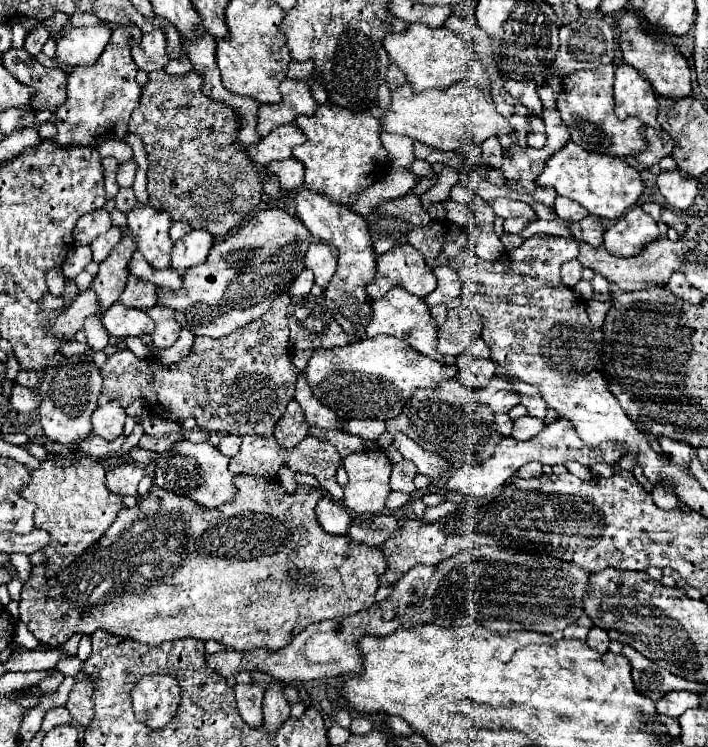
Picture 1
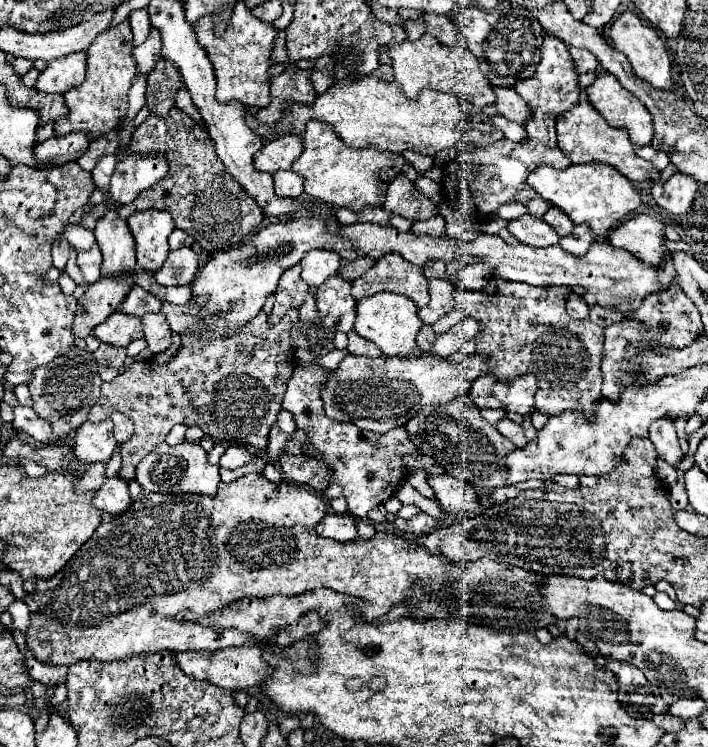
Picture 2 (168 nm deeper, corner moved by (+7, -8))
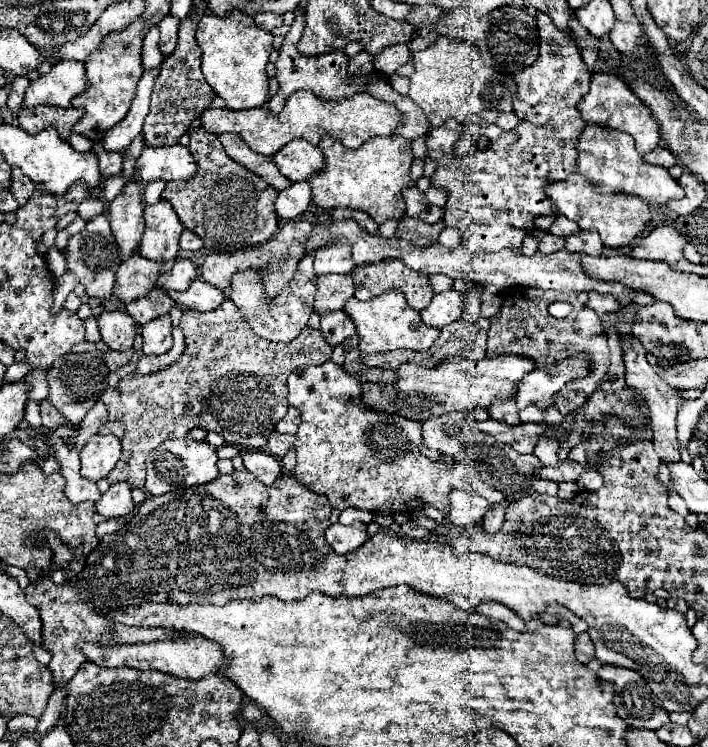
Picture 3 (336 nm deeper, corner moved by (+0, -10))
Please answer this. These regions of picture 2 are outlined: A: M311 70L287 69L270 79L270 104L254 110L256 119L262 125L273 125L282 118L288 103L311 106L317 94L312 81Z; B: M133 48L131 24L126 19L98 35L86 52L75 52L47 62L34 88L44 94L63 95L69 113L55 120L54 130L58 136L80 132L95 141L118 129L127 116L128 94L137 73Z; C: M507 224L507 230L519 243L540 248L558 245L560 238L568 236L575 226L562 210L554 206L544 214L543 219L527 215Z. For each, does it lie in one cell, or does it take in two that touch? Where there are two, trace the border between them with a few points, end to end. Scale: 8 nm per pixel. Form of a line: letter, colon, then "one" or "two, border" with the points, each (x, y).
A: one
B: two, border (86, 52), (84, 56), (86, 65), (83, 81), (70, 87), (62, 94)
C: two, border (543, 218), (552, 228), (560, 237)

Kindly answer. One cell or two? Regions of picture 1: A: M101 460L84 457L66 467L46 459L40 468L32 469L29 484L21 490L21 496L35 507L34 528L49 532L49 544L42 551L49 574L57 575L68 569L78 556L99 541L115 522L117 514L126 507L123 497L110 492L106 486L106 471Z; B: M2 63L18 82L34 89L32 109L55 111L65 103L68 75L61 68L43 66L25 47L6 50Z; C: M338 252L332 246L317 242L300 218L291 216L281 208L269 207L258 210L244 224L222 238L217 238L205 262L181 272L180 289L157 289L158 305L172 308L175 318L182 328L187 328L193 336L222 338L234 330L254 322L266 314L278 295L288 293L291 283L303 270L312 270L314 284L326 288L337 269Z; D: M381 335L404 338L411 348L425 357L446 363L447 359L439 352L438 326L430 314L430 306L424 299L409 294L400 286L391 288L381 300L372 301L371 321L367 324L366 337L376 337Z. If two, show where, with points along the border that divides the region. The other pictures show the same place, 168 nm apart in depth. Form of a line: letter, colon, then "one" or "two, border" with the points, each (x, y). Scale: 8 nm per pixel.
A: one
B: one
C: two, border (316, 242), (313, 242), (306, 249), (304, 255), (304, 265), (306, 268)
D: one

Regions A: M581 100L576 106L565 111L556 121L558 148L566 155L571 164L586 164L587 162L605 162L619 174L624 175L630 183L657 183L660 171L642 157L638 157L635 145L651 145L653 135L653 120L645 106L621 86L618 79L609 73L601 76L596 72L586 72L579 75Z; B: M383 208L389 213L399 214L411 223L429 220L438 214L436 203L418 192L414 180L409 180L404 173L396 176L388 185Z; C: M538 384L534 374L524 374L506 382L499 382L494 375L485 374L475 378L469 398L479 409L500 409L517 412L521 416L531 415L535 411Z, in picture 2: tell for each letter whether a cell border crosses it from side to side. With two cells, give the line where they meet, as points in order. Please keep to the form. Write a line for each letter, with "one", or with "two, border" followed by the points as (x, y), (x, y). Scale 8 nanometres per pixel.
A: two, border (596, 76), (585, 88), (585, 99), (610, 125), (625, 129), (629, 139), (635, 144)
B: one
C: two, border (497, 381), (492, 386), (492, 394), (505, 410)

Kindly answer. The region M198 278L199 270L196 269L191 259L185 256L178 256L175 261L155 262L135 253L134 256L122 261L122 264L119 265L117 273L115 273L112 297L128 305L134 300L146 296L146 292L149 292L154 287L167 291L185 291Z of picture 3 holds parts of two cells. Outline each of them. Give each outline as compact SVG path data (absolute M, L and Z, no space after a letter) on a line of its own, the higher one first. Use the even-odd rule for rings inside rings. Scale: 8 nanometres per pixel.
M135 253L119 265L115 273L112 297L128 305L146 296L146 292L156 287L159 275L173 267L173 263L174 261L155 262Z
M178 256L173 267L159 275L156 287L167 291L185 291L195 279L199 278L199 270L191 259Z

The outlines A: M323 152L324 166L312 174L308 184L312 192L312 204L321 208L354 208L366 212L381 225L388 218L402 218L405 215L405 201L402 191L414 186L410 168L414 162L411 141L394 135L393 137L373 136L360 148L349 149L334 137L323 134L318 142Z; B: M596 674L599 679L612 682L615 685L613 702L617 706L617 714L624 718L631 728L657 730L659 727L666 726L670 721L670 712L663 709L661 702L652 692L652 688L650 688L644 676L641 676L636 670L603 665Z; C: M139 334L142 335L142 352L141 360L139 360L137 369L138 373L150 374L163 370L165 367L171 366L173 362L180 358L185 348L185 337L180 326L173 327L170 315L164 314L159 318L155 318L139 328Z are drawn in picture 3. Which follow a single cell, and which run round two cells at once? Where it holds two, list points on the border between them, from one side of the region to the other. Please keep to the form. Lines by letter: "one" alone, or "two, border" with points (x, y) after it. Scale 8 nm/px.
A: one
B: one
C: two, border (174, 327), (171, 330), (173, 341), (171, 347), (163, 353), (144, 355)

